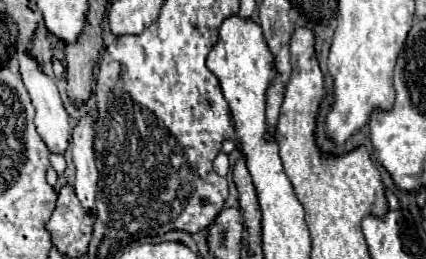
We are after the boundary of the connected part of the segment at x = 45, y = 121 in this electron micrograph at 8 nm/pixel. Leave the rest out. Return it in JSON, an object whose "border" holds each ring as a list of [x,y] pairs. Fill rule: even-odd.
{"border":[[[18,50],[18,62],[20,62],[20,74],[22,74],[22,80],[24,80],[24,86],[26,90],[30,92],[30,98],[32,98],[32,104],[36,108],[36,118],[34,118],[34,124],[36,124],[36,130],[40,134],[40,138],[46,142],[48,146],[48,152],[54,152],[54,154],[64,154],[68,144],[70,144],[70,134],[72,134],[72,128],[68,124],[68,114],[62,106],[62,100],[58,96],[58,90],[56,90],[56,84],[52,82],[50,76],[46,76],[38,62],[26,54],[26,50]]]}

